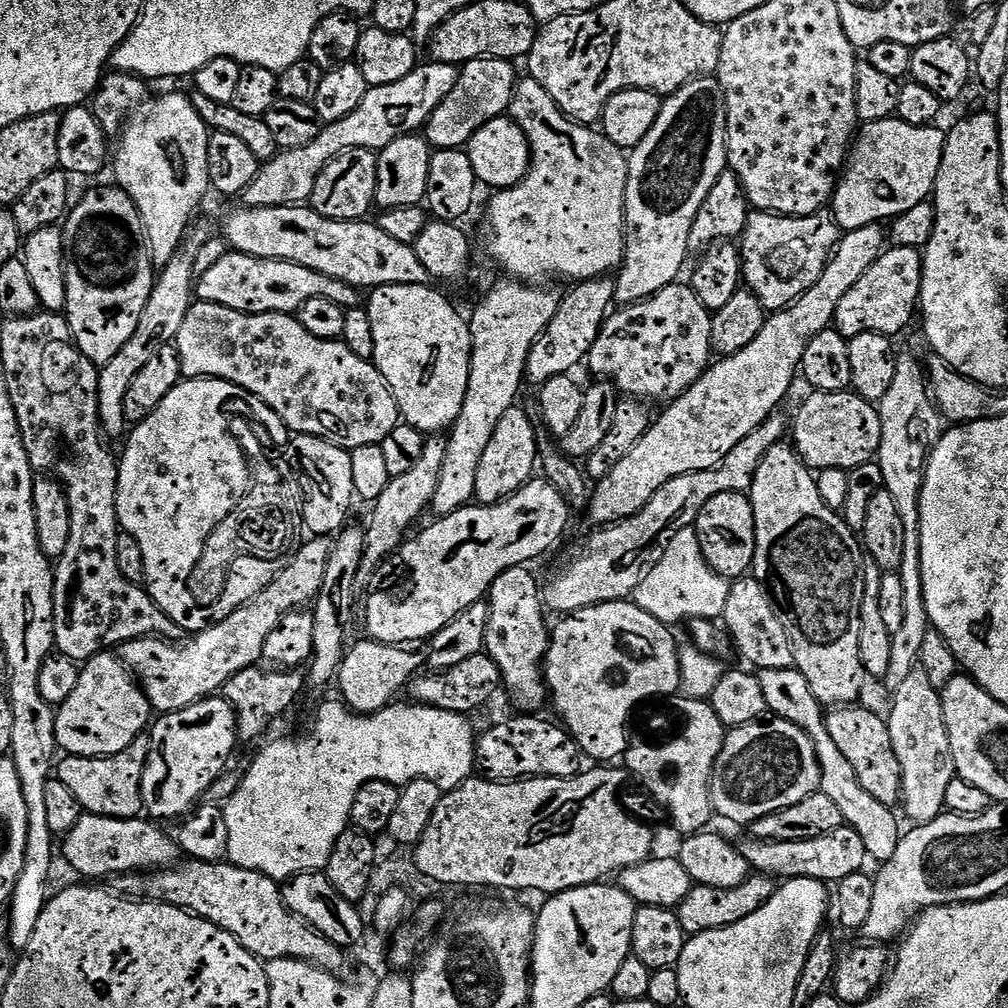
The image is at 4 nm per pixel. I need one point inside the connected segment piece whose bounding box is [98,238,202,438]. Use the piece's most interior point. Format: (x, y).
(172, 297)

